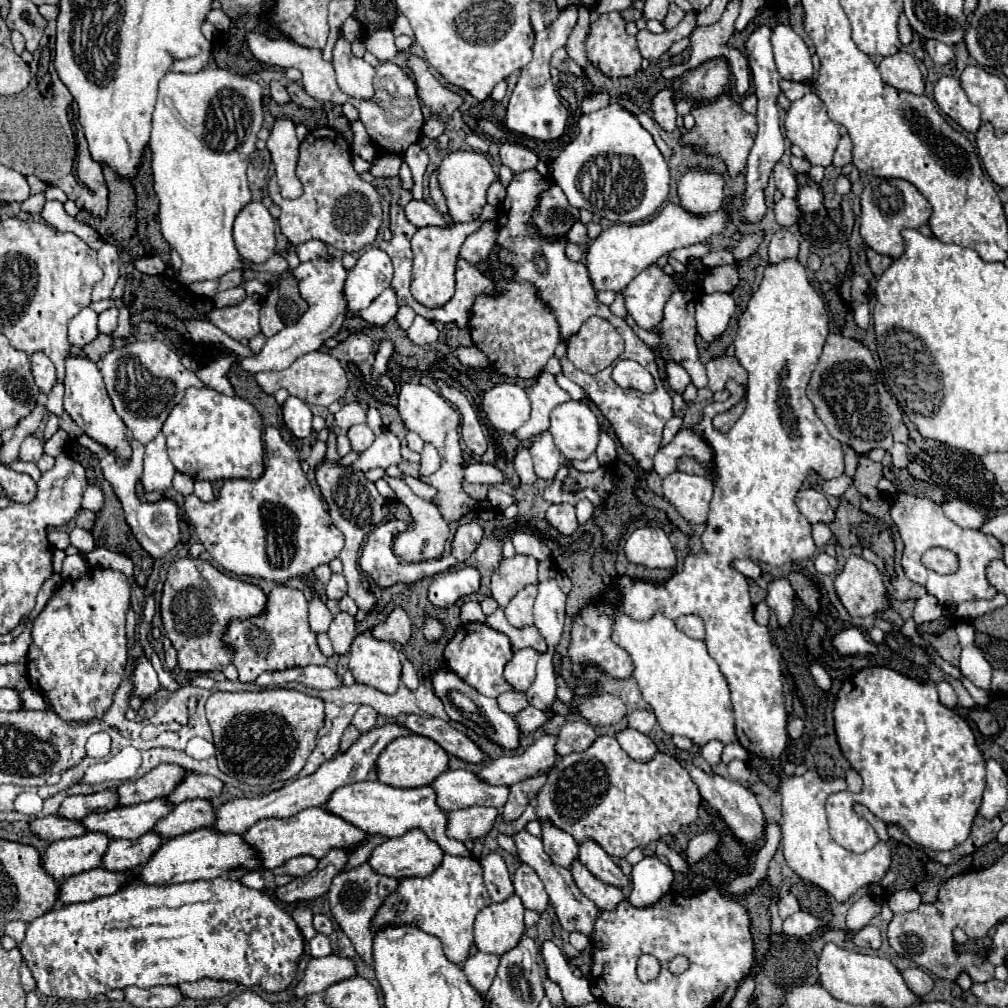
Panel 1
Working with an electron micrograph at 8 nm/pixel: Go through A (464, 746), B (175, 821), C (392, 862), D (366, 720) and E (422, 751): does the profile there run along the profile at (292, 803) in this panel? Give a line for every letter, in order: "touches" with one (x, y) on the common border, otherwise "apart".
A: touches (405, 727)
B: touches (216, 818)
C: apart
D: touches (369, 729)
E: touches (385, 746)

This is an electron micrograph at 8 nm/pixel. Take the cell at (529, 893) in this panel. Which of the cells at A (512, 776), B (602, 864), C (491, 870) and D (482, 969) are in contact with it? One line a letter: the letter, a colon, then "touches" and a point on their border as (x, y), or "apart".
A: apart
B: apart
C: touches (513, 885)
D: apart

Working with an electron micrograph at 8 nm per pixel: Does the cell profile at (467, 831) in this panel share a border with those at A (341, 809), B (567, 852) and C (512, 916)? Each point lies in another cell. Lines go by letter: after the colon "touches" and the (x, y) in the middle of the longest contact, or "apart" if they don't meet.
A: touches (447, 835)
B: apart
C: apart

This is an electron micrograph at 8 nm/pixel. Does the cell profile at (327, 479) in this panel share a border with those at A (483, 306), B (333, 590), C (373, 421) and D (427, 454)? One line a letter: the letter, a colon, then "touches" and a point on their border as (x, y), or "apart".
A: apart
B: touches (345, 582)
C: apart
D: apart

